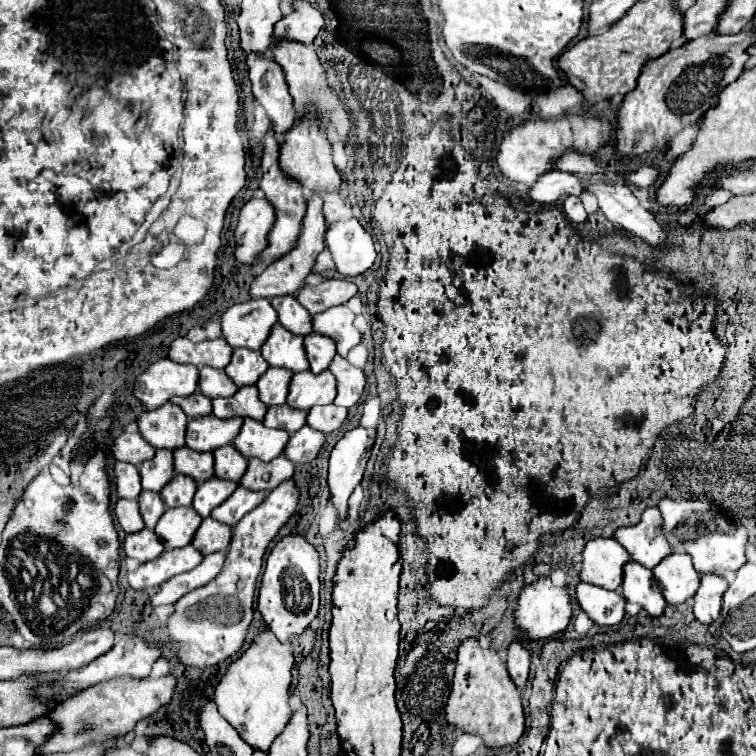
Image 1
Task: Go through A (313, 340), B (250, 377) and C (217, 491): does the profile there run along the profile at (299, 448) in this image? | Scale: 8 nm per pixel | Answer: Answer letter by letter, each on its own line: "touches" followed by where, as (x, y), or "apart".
A: apart
B: apart
C: apart

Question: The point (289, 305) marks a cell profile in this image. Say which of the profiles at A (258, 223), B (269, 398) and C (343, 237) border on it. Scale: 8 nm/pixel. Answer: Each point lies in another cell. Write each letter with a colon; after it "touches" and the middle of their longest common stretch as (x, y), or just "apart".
A: apart
B: apart
C: apart

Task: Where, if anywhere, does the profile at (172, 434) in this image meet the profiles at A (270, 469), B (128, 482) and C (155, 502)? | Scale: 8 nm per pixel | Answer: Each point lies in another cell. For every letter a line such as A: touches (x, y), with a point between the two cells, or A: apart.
A: apart
B: apart
C: apart

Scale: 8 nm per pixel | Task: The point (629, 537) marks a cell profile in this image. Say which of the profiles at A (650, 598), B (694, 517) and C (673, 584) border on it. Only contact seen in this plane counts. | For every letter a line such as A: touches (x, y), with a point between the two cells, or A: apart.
A: touches (641, 564)
B: touches (661, 531)
C: touches (661, 560)

